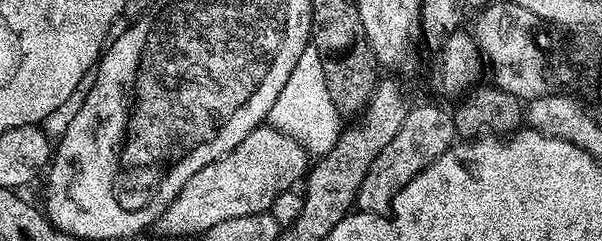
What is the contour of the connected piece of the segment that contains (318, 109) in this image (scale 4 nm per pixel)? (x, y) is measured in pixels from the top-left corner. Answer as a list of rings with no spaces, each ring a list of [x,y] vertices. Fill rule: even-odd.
[[[311,43],[303,49],[294,65],[281,94],[268,112],[267,124],[273,129],[290,135],[314,159],[324,157],[337,143],[342,132],[342,118],[333,105],[326,88],[320,52]]]

